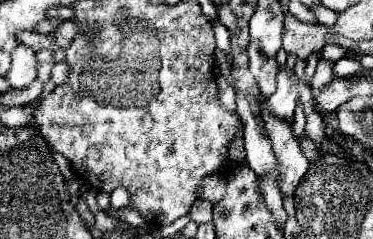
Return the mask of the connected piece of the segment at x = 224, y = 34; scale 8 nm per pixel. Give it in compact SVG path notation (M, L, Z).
M213 21L213 31L215 31L215 39L217 39L217 47L223 51L223 55L227 57L229 53L229 31L225 25L221 25L221 21Z

